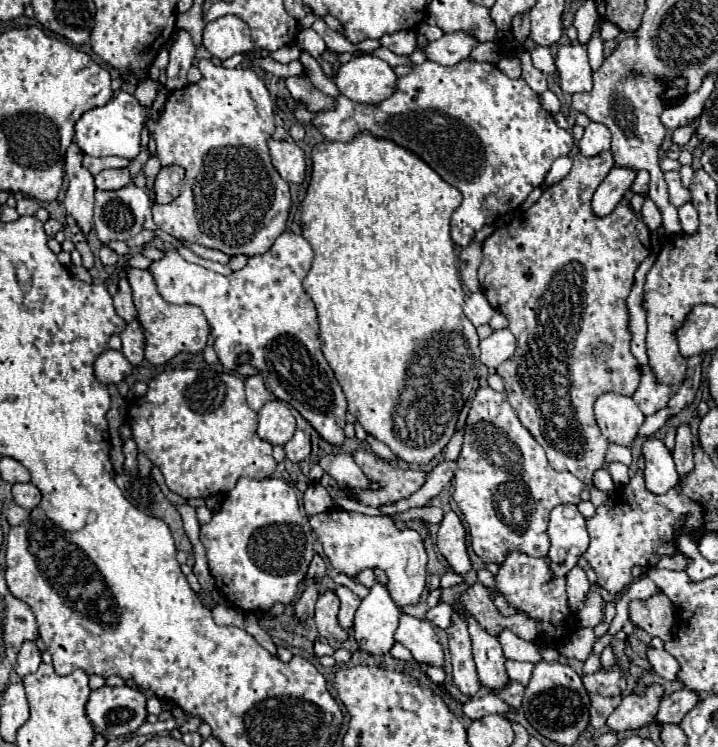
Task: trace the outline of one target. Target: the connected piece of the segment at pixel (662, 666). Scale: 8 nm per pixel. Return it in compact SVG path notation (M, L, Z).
M648 647L646 655L648 655L648 661L650 661L652 669L654 669L660 677L664 677L664 679L668 679L668 681L674 681L674 679L676 679L676 671L680 669L680 665L676 663L676 659L674 659L670 653L666 653L664 649Z

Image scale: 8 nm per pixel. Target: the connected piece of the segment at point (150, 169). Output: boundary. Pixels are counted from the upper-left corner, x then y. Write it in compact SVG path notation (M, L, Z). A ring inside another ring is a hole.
M150 155L148 161L146 161L146 167L144 167L144 169L146 169L146 183L148 183L150 189L152 189L152 179L154 179L156 173L160 171L160 167L162 167L162 165L160 165L158 155Z

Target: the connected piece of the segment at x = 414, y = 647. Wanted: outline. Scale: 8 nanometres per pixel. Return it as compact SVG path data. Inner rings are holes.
M400 615L400 625L396 629L396 641L402 643L416 661L426 665L444 665L444 651L442 643L426 619L418 619L412 615Z

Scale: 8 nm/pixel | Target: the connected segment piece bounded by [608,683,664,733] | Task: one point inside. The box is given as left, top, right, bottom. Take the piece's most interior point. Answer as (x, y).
(632, 713)

